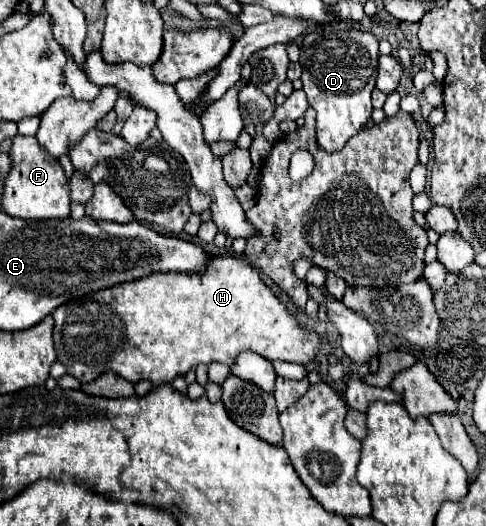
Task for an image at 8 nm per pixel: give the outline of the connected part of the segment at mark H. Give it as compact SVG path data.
M214 257L208 259L208 267L204 269L204 273L152 273L144 279L138 281L128 281L128 283L120 283L102 291L94 293L96 297L92 299L94 307L58 307L54 309L52 317L54 317L54 347L58 353L58 361L66 365L68 375L76 377L80 383L90 383L94 379L98 379L102 373L106 371L114 371L116 375L124 377L130 383L138 383L140 379L148 379L154 385L162 385L162 383L170 383L176 375L184 375L188 369L196 367L198 363L210 363L210 361L220 361L230 365L232 359L240 353L240 351L254 351L270 361L280 359L280 361L292 361L292 363L308 363L316 351L320 349L320 337L314 331L304 331L300 329L300 325L296 323L296 319L282 307L280 299L262 283L260 275L256 269L250 267L250 263L234 259L234 257Z

